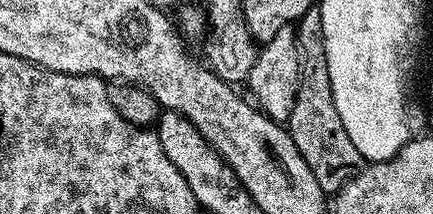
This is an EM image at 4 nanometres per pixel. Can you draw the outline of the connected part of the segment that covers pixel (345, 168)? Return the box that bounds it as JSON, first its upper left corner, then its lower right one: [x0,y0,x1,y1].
[285,42,365,194]

